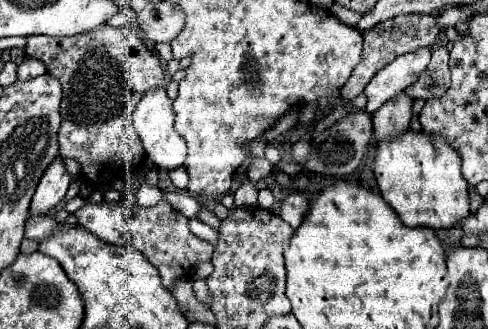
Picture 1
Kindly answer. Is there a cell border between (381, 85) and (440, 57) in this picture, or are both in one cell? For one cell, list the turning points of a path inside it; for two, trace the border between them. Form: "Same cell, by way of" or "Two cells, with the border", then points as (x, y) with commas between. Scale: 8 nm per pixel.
Two cells, with the border (405, 92), (414, 82), (418, 81), (422, 72), (428, 67), (433, 54), (433, 46)

